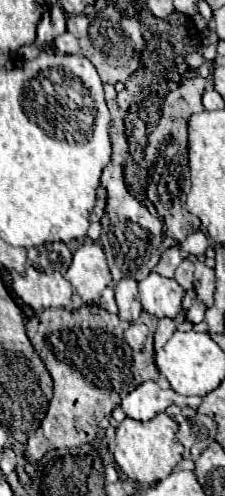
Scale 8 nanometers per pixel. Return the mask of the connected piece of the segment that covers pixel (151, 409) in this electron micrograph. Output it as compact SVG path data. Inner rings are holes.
M145 381L121 401L121 407L131 419L149 421L173 405L175 397L177 393L173 389L161 389L155 381Z

